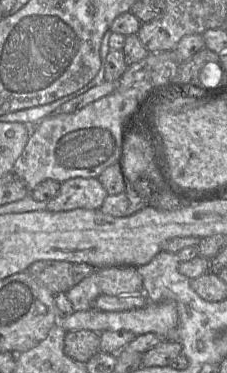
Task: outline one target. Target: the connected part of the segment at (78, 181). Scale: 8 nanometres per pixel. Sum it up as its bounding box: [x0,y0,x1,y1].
[47,178,108,211]

